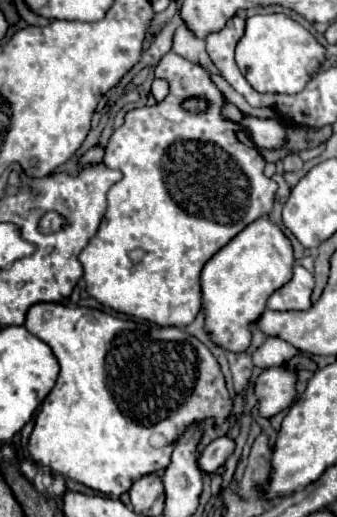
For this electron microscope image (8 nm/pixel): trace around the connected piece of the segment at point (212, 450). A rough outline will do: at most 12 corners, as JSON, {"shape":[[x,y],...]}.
{"shape":[[229,436],[213,440],[199,458],[203,472],[215,472],[235,450]]}

